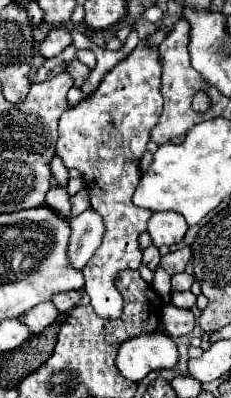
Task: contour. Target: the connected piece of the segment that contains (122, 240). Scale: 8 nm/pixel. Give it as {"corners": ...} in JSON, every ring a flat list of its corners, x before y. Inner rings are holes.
{"corners":[[142,39,126,59,104,75,100,87,92,95,60,117,56,155,68,169,74,167,82,173,92,209,102,215,108,229,102,245,82,269,86,277,84,291,90,297,94,313,102,319,118,319,122,315,124,299,116,289,118,273,122,269,138,269,142,263,138,235,146,231,152,213,138,209,132,203,132,195,140,181,140,159,150,141,150,129,160,121,164,107,160,95,160,73,162,57,158,47,152,47,148,39]]}

